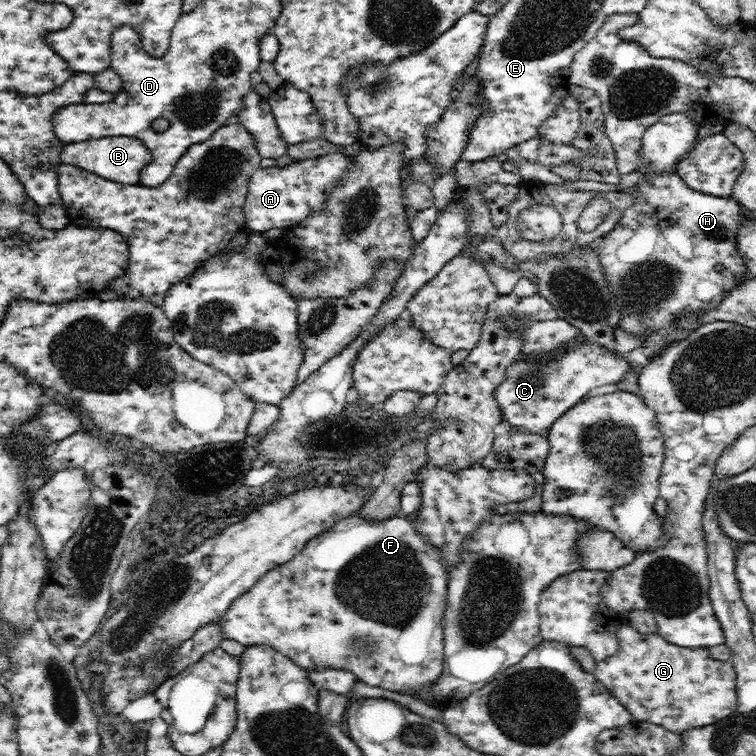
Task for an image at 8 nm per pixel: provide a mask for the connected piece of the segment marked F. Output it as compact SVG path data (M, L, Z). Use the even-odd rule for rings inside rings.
M358 512L352 513L341 518L337 524L326 530L323 534L304 545L304 548L292 560L284 564L277 565L258 579L258 582L248 589L248 592L242 594L240 598L234 600L230 609L219 620L223 638L236 640L244 646L268 645L283 655L290 657L298 666L311 670L314 666L323 666L326 668L335 668L336 670L347 670L357 676L358 681L365 682L370 686L380 686L386 690L393 690L402 694L409 694L422 702L432 705L432 697L424 688L430 688L438 676L442 674L442 660L444 648L444 625L443 616L447 608L447 584L448 572L445 562L441 557L441 550L434 548L418 531L416 531L416 522L407 520L405 517L394 516L384 522L375 522L374 520L364 519L358 515Z

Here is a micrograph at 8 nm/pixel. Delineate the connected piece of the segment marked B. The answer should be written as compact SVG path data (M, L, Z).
M106 136L104 138L65 144L60 152L62 163L72 164L96 173L106 180L116 181L120 184L139 184L140 171L150 162L151 152L138 138L130 136Z

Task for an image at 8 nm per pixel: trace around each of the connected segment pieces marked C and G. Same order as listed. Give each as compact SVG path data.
M590 341L578 342L570 352L562 354L558 360L554 360L556 364L552 366L534 366L532 358L530 360L521 360L518 358L507 368L506 378L494 389L495 401L502 411L503 418L510 422L514 428L519 428L528 434L541 434L547 436L550 427L564 415L569 408L572 408L582 396L586 396L590 390L600 390L606 388L604 384L618 384L624 382L626 375L630 374L630 364L621 355L616 355L606 349L606 347L592 343Z
M626 621L612 629L618 631L618 652L604 660L598 660L594 676L617 698L634 720L646 720L681 735L694 727L705 727L730 716L737 709L736 671L731 661L716 660L710 656L709 647L684 648L672 644L654 634L639 633Z

